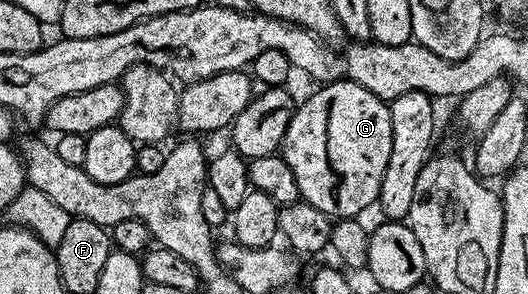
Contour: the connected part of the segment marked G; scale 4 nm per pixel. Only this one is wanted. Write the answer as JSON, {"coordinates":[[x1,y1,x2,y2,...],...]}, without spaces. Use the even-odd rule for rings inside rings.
{"coordinates":[[339,80,317,87,311,98,297,103,280,156,292,168,298,181,301,201,330,215,331,219,356,218,368,204,378,201,384,172,392,156,392,116,389,105,358,82]]}

